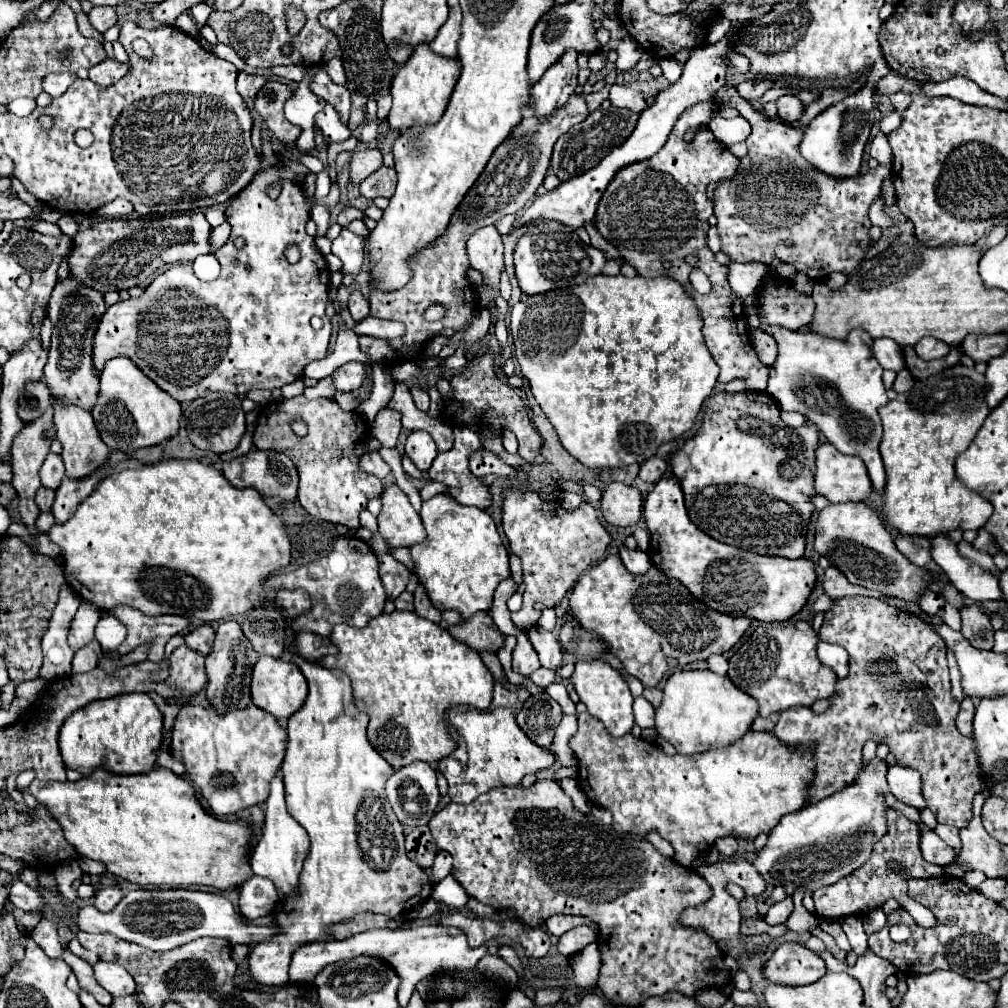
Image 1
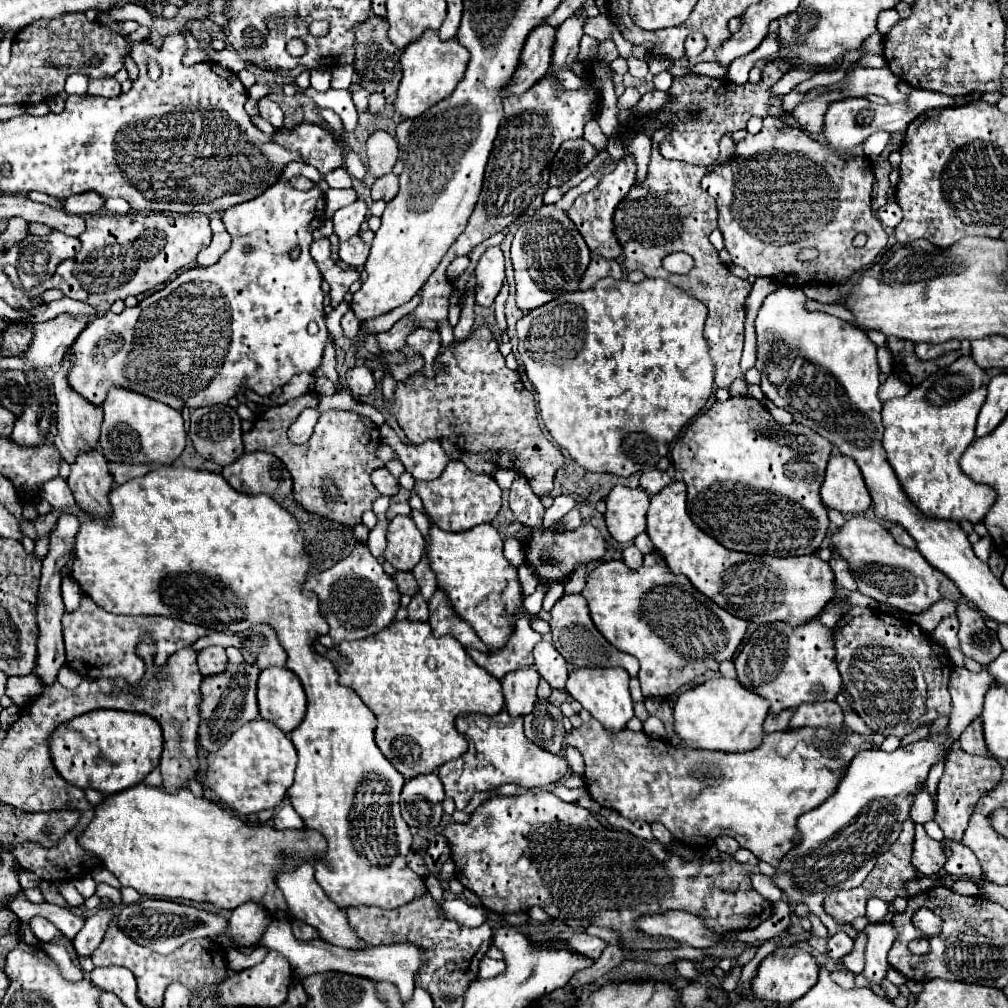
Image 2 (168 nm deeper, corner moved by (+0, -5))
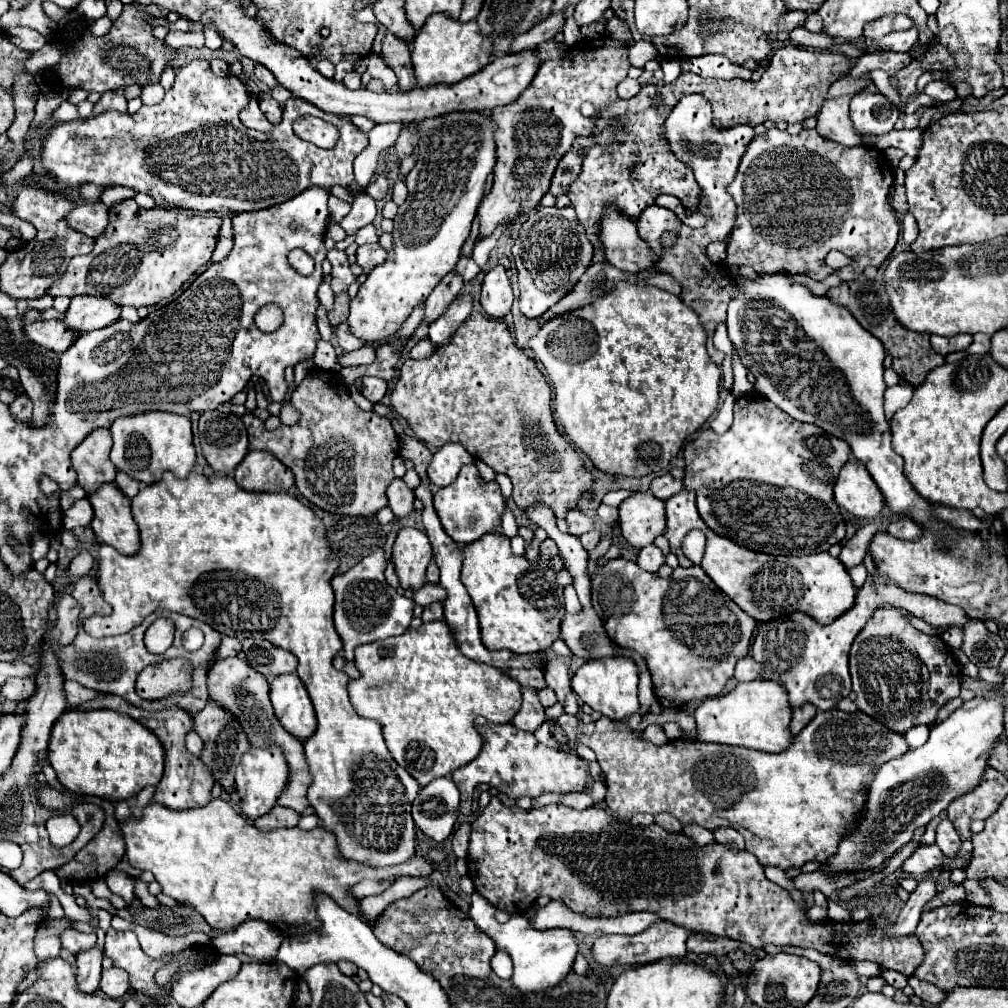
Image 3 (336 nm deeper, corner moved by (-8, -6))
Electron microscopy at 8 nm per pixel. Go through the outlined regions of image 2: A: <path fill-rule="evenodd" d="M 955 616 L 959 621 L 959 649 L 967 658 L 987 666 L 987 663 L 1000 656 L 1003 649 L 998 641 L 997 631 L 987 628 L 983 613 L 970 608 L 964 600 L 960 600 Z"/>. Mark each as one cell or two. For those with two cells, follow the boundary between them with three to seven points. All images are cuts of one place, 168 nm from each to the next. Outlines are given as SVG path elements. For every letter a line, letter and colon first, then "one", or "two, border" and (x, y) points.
A: one

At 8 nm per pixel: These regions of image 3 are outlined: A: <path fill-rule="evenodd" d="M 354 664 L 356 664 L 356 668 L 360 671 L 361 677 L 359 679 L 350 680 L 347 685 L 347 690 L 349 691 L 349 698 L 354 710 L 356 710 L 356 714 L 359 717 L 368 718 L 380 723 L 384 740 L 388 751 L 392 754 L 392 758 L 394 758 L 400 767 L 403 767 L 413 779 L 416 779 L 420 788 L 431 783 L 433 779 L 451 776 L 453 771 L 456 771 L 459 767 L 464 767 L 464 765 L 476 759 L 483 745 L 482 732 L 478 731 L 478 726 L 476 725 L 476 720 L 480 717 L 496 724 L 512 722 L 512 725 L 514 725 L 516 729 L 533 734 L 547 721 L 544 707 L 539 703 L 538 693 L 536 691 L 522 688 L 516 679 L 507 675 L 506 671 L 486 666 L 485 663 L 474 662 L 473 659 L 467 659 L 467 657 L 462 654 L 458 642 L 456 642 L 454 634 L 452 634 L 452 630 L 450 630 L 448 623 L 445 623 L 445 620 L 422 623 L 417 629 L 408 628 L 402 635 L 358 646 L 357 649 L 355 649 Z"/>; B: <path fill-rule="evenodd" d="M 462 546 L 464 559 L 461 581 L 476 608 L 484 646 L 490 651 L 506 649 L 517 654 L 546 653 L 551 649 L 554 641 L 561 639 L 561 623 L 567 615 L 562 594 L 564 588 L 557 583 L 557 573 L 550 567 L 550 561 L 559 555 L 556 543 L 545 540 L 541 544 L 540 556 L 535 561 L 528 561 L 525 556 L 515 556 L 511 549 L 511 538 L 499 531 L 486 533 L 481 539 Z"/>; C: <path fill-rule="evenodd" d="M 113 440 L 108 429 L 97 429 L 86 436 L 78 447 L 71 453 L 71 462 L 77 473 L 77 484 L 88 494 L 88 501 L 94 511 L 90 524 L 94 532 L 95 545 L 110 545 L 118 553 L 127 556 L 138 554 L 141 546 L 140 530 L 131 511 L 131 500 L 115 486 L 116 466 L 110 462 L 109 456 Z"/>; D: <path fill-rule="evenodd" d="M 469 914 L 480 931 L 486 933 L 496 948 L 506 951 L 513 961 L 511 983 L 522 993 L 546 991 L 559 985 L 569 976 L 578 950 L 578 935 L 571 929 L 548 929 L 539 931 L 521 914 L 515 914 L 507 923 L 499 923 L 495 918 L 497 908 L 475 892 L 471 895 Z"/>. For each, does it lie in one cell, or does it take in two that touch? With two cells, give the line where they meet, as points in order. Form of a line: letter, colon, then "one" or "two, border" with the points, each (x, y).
A: two, border (523, 688), (522, 702), (519, 709), (513, 715), (512, 721)
B: one
C: two, border (114, 483), (105, 483), (88, 495)
D: one

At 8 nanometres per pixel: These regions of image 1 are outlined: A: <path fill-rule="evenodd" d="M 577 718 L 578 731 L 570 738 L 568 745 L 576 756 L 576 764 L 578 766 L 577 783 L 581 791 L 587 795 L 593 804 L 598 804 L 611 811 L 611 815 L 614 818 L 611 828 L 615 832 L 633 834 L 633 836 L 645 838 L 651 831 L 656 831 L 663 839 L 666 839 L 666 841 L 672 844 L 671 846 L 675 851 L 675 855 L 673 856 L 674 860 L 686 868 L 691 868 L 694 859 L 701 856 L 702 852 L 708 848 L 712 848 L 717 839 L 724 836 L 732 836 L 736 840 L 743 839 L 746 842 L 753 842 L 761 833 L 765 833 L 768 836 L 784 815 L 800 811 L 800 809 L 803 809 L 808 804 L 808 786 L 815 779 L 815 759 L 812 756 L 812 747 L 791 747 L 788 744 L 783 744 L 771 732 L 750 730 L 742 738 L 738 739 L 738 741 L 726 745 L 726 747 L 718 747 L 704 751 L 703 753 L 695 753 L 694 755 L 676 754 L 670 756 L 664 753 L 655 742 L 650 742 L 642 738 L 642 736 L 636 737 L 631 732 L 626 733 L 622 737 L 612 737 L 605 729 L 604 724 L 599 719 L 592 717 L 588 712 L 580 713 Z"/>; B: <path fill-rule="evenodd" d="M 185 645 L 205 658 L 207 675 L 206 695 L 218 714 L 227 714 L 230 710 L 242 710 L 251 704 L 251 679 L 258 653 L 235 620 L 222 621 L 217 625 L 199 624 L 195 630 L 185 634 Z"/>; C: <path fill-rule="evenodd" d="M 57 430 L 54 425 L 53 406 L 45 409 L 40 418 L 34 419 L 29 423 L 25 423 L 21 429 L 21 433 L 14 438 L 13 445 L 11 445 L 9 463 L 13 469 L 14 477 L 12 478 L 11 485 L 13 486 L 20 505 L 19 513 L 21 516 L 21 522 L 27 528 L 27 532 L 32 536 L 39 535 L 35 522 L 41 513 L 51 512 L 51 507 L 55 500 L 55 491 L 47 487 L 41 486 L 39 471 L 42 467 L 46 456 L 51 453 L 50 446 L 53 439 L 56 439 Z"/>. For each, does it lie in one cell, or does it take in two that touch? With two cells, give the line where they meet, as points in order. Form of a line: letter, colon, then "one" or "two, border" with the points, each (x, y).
A: one
B: two, border (215, 625), (212, 648), (204, 657)
C: two, border (41, 486), (34, 496), (37, 508), (41, 512)

